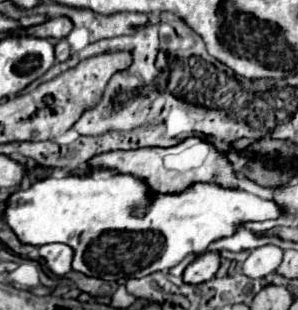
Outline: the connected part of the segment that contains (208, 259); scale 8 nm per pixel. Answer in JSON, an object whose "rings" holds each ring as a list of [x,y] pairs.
{"rings":[[[207,251],[203,255],[199,255],[193,263],[187,265],[185,273],[183,273],[183,281],[185,283],[205,283],[209,279],[215,277],[219,269],[219,253],[217,251]]]}

